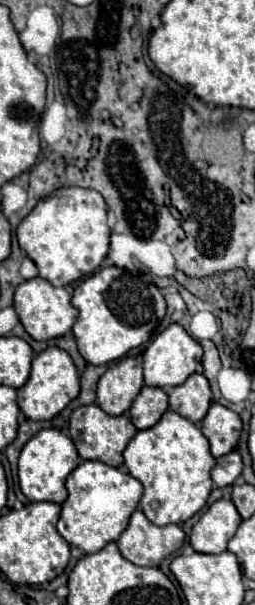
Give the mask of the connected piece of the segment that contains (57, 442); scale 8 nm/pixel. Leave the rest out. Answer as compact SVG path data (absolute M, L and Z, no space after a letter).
M57 428L41 429L33 435L19 455L19 487L30 502L63 503L67 499L65 479L79 465L79 455L73 441Z

